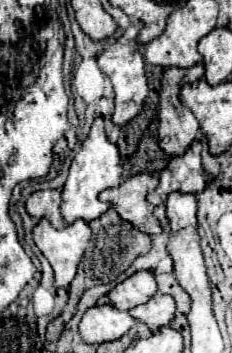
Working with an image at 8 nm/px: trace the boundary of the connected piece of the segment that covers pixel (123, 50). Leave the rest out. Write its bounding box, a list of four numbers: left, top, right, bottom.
[97,23,149,127]

